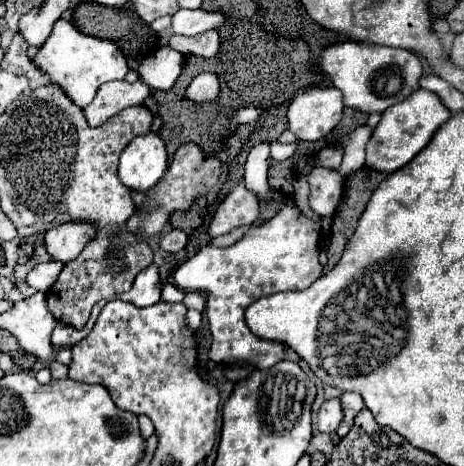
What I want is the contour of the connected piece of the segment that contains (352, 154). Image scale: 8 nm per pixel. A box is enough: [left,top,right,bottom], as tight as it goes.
[339,126,371,174]

